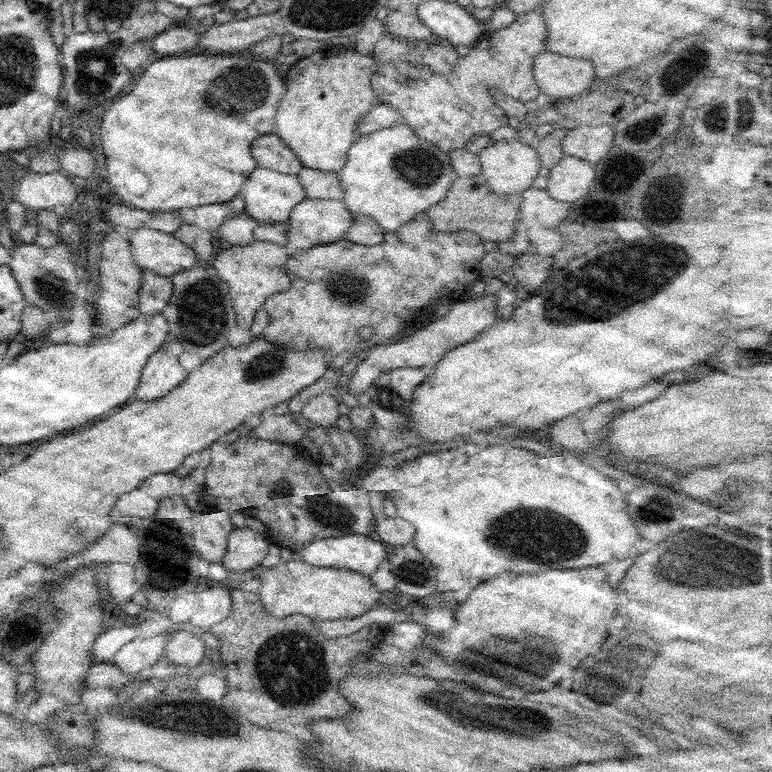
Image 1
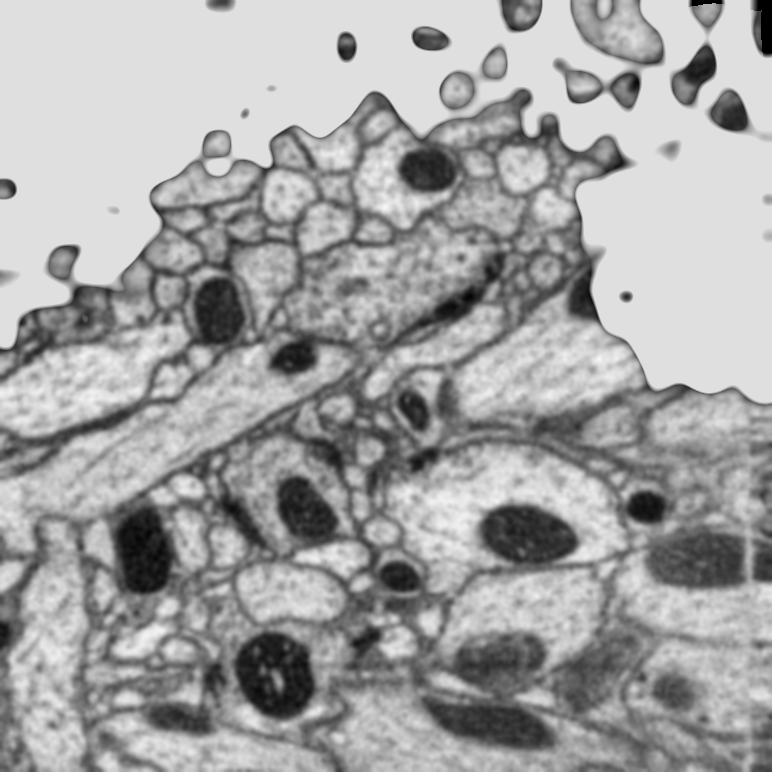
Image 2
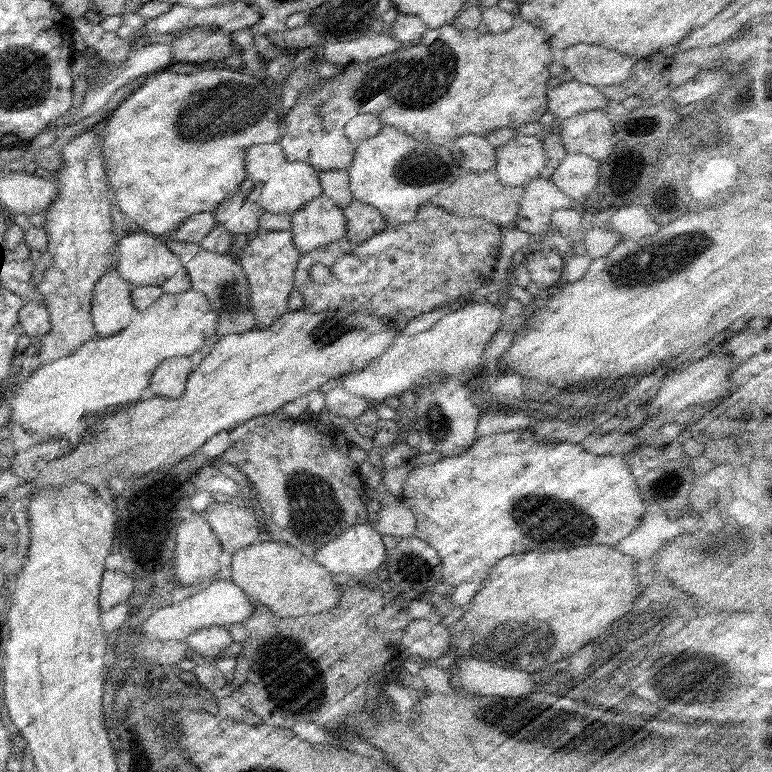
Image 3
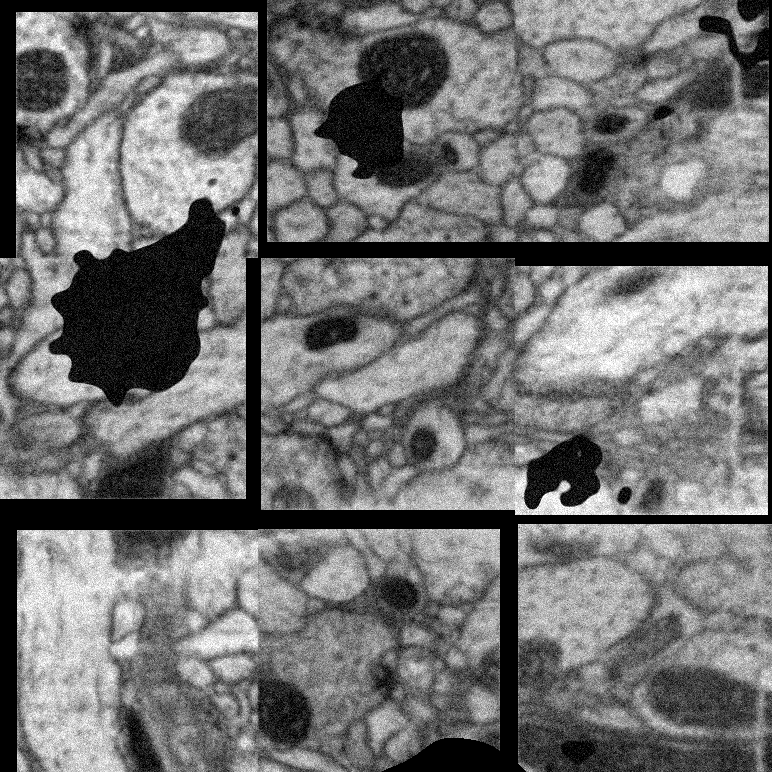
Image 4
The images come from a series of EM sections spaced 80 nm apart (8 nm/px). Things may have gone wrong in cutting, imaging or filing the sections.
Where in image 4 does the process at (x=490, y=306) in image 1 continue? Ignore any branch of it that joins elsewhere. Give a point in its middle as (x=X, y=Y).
(x=441, y=357)

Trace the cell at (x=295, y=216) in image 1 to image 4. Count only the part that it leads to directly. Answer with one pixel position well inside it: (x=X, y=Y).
(x=300, y=226)

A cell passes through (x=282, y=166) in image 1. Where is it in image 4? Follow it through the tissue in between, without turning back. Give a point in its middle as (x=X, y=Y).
(x=273, y=138)

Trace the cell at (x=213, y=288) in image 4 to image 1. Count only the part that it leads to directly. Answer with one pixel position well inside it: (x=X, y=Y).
(x=254, y=273)

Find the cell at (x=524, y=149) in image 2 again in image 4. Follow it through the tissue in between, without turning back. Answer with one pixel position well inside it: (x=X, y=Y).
(x=500, y=162)

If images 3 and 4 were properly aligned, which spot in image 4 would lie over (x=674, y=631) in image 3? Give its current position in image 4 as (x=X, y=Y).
(x=676, y=650)

